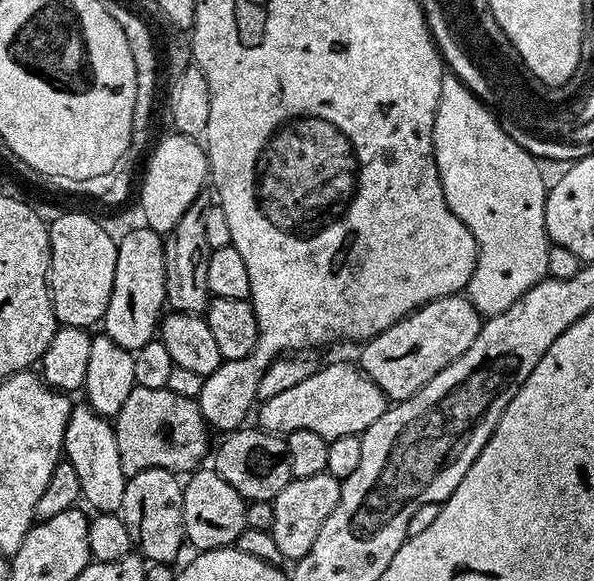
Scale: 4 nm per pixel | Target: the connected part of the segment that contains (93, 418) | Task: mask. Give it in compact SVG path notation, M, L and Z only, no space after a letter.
M88 403L80 404L74 404L69 411L65 428L64 460L69 461L79 475L79 487L84 504L90 510L97 509L93 511L98 514L117 513L123 503L123 491L127 480L123 463L119 459L117 430L110 418L101 417Z

